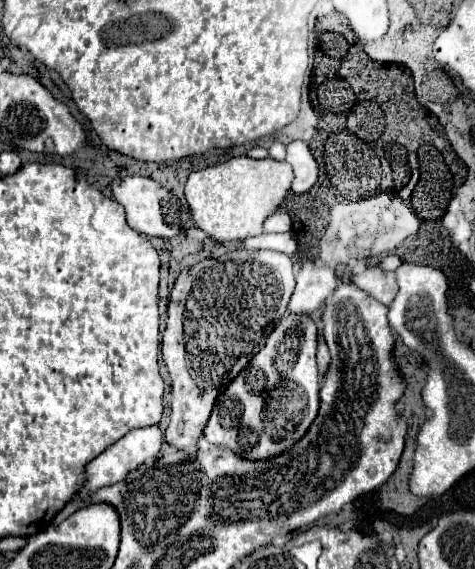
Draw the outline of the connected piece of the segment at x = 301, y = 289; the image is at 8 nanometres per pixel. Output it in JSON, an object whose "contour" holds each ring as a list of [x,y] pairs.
{"contour":[[[298,247],[300,263],[296,267],[296,289],[290,297],[290,313],[306,313],[310,315],[318,309],[326,297],[342,283],[342,275],[338,275],[332,267],[316,267],[312,259],[304,257],[304,247]]]}

